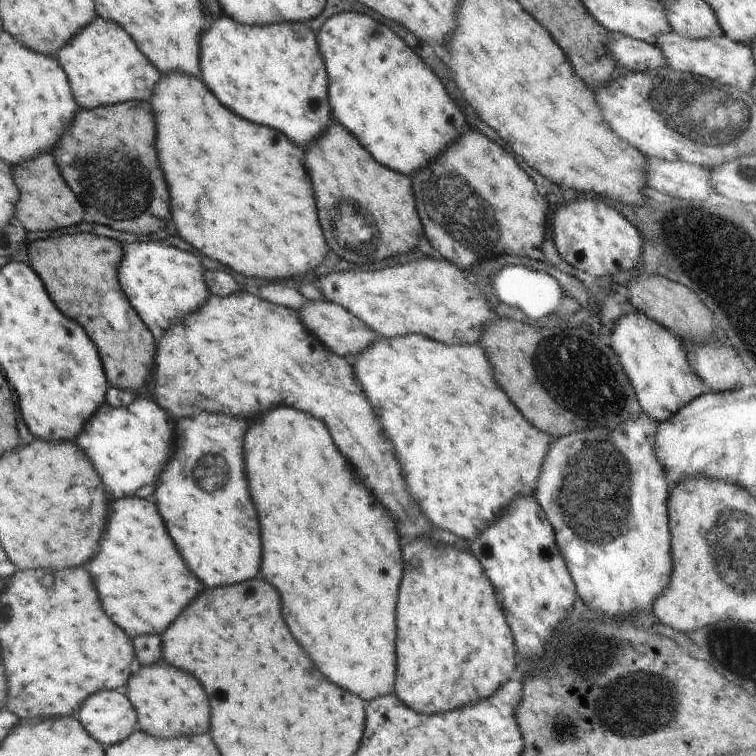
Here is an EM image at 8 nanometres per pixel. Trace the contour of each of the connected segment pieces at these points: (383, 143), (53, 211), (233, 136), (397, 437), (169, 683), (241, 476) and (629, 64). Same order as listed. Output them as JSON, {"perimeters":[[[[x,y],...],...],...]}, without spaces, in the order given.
{"perimeters":[[[[344,12],[324,22],[318,32],[318,46],[328,72],[328,96],[332,116],[384,166],[406,176],[415,175],[452,146],[463,132],[464,114],[446,94],[434,72],[390,30],[370,16]]],[[[45,153],[37,159],[11,165],[10,168],[20,191],[15,217],[27,231],[58,230],[84,221],[85,208],[62,178],[52,154]]],[[[170,73],[162,76],[155,90],[152,108],[156,110],[156,148],[162,170],[168,176],[172,218],[178,236],[200,254],[218,260],[244,276],[298,284],[297,279],[308,272],[313,275],[314,268],[326,258],[328,246],[318,224],[314,188],[304,168],[306,152],[294,146],[282,132],[252,124],[232,114],[216,100],[200,78]]],[[[411,334],[396,338],[377,338],[370,348],[350,359],[353,371],[355,374],[358,372],[358,382],[362,384],[364,394],[368,396],[370,404],[374,406],[374,412],[376,412],[378,420],[382,422],[382,428],[384,428],[386,436],[392,440],[392,444],[396,448],[398,460],[400,460],[400,464],[404,468],[404,478],[406,478],[407,489],[411,497],[419,504],[423,514],[429,518],[432,526],[451,532],[467,542],[476,540],[481,535],[481,532],[484,532],[516,499],[534,496],[544,459],[553,441],[552,436],[532,426],[520,414],[520,410],[508,400],[506,392],[498,386],[496,378],[492,382],[492,366],[488,362],[486,354],[487,352],[482,346],[476,346],[476,344],[472,344],[472,346],[468,344],[468,346],[462,346],[462,348],[460,348],[460,345],[444,346],[444,344],[440,344],[440,342],[431,338]]],[[[164,661],[151,667],[137,665],[123,691],[135,708],[137,728],[156,738],[180,738],[208,732],[210,704],[204,688],[188,673]]],[[[209,412],[177,420],[173,455],[163,470],[159,486],[151,494],[181,557],[188,562],[188,568],[206,586],[233,585],[254,578],[260,572],[260,560],[262,560],[260,524],[256,518],[254,502],[248,492],[244,450],[242,450],[246,428],[248,424],[244,420]]],[[[611,32],[608,43],[611,55],[630,71],[646,72],[667,66],[667,60],[658,45]]]]}

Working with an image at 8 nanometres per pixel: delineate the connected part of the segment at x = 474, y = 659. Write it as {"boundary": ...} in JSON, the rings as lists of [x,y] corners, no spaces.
{"boundary":[[[421,537],[414,542],[402,547],[402,556],[404,556],[404,576],[402,576],[402,584],[400,584],[400,596],[398,596],[398,610],[396,610],[396,622],[398,622],[398,638],[396,638],[396,658],[397,671],[395,680],[395,695],[408,708],[415,710],[417,713],[425,715],[433,715],[436,713],[445,713],[455,711],[470,705],[479,703],[482,699],[487,699],[495,694],[503,684],[510,681],[510,673],[516,668],[519,662],[517,648],[511,628],[508,626],[504,613],[496,600],[493,584],[490,579],[484,574],[484,569],[480,561],[471,553],[460,551],[454,546],[434,545],[431,542],[431,537]]]}

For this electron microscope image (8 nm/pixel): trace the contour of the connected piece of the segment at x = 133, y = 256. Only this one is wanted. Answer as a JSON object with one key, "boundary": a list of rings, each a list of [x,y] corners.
{"boundary":[[[154,241],[123,243],[122,246],[124,256],[117,270],[120,286],[156,340],[160,340],[170,326],[203,307],[212,295],[204,280],[205,269],[193,253]]]}

